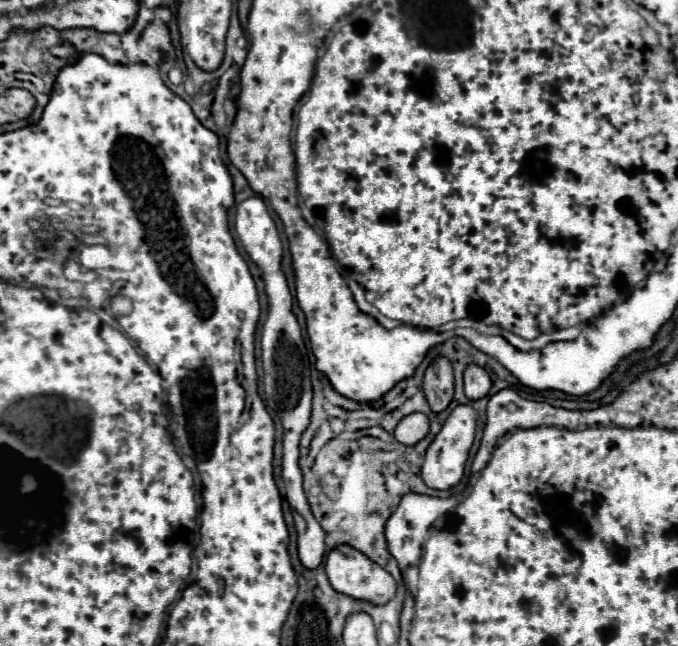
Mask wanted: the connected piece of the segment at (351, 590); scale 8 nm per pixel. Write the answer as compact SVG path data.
M340 545L330 551L328 561L326 561L326 573L328 573L330 585L336 591L340 591L348 597L360 599L360 601L370 601L374 605L386 605L396 595L396 581L392 579L392 575L386 573L374 561L370 561L366 555L362 555L360 551L352 549L348 545Z

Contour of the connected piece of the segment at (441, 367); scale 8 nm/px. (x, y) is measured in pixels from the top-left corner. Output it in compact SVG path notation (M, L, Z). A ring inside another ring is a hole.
M438 357L424 375L424 393L434 413L444 411L454 397L454 377L448 359Z

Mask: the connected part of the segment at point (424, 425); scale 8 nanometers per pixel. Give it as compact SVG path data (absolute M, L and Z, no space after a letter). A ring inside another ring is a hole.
M410 413L398 423L394 437L402 445L416 445L420 439L428 435L428 431L430 431L428 417L424 413Z

